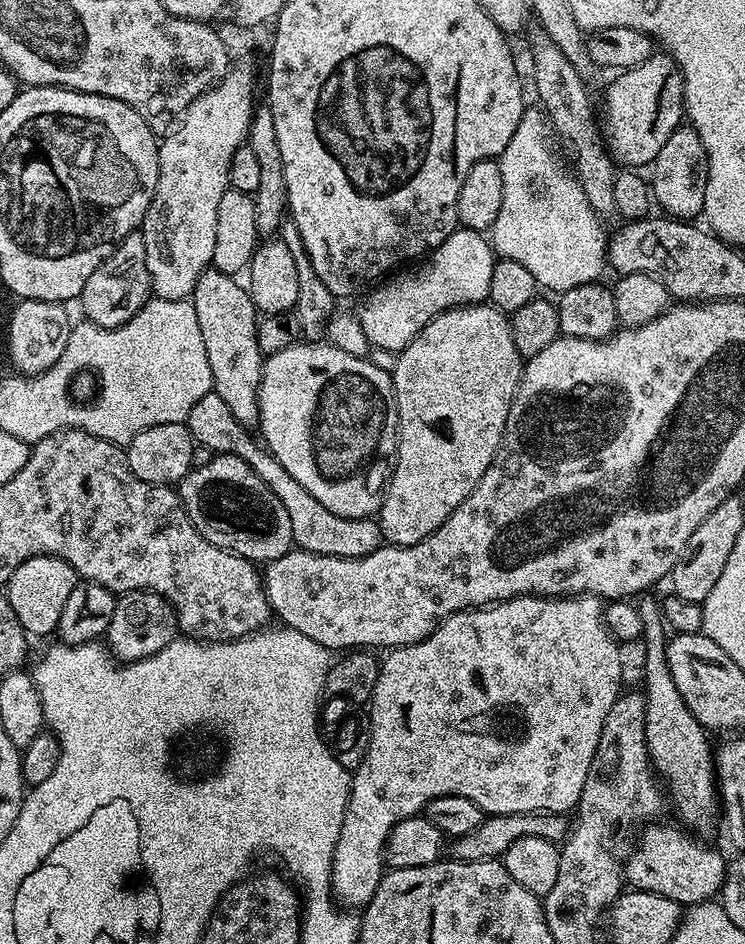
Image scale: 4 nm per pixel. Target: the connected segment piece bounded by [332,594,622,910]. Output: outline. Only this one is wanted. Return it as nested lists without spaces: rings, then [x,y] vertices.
[[[577,594],[567,598],[553,598],[551,596],[516,596],[512,600],[502,600],[498,604],[491,606],[481,606],[478,608],[470,608],[467,612],[456,612],[450,618],[446,618],[436,629],[430,633],[425,640],[419,640],[413,644],[405,644],[403,648],[393,648],[387,653],[388,657],[383,657],[380,673],[378,674],[378,682],[374,686],[374,694],[370,701],[370,709],[372,713],[367,713],[366,719],[370,726],[370,746],[366,746],[366,754],[362,758],[362,762],[352,772],[352,785],[350,786],[350,798],[346,802],[346,814],[342,818],[342,830],[338,830],[338,842],[334,846],[334,862],[332,863],[332,895],[337,904],[348,910],[360,910],[364,905],[370,902],[370,898],[374,898],[374,890],[378,890],[380,880],[386,871],[384,863],[384,843],[388,840],[390,830],[400,820],[405,820],[411,816],[419,816],[423,813],[424,808],[434,798],[439,796],[449,796],[450,794],[458,794],[462,798],[470,798],[470,802],[474,802],[480,809],[489,816],[505,816],[506,814],[526,814],[527,812],[547,812],[549,814],[568,814],[575,809],[580,803],[580,795],[582,794],[582,786],[586,786],[586,774],[590,774],[590,762],[594,758],[594,750],[598,750],[598,738],[602,734],[602,726],[606,722],[606,714],[610,714],[610,706],[614,706],[614,702],[622,694],[620,688],[620,648],[621,645],[608,631],[608,626],[604,622],[605,605],[602,603],[601,597],[589,596],[587,594]]]

